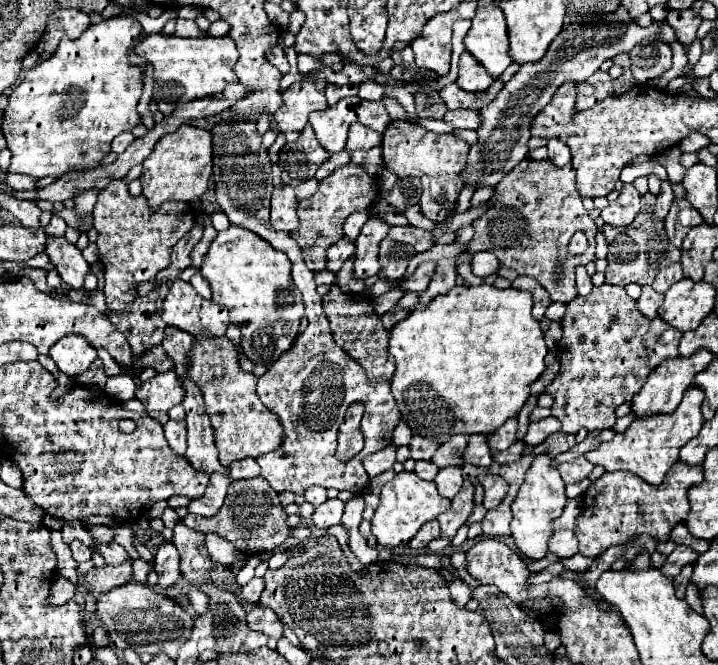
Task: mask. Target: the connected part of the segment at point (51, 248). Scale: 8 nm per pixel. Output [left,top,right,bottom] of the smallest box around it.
[46,237,88,289]

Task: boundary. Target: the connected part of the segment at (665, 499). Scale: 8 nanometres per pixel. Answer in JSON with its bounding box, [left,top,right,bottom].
[576,461,702,559]

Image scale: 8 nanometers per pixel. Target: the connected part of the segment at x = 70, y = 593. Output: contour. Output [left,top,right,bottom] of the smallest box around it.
[46,577,76,605]

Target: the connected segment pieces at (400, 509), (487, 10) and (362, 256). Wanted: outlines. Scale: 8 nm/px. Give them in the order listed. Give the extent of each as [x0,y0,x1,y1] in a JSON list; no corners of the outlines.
[[370,471,450,547],[464,5,512,79],[354,219,388,279]]

